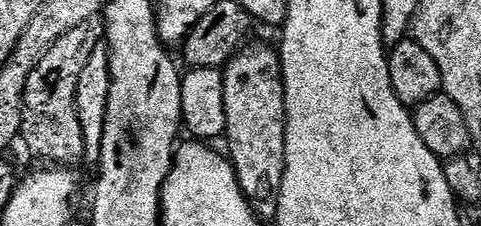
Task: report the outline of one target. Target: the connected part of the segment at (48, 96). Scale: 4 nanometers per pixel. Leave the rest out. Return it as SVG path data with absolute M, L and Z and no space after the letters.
M89 24L78 25L78 29L70 29L68 33L58 37L54 45L38 61L38 65L30 73L30 81L26 81L26 93L24 94L24 120L20 126L20 139L28 146L32 155L45 159L48 165L76 165L84 158L84 138L82 137L82 125L78 121L76 112L76 94L78 93L78 76L81 75L86 61L97 54L96 35Z

